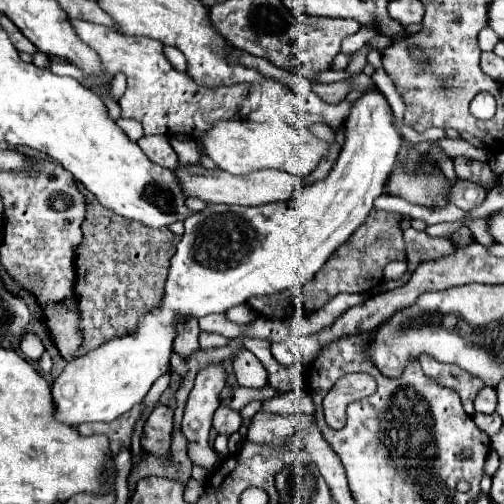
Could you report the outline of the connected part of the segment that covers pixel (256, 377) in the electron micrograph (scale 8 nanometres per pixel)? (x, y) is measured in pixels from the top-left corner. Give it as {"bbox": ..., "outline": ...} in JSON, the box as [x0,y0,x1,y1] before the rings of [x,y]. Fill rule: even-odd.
{"bbox":[233,349,267,387],"outline":[[[239,349],[233,355],[233,369],[235,369],[237,383],[243,385],[243,387],[263,387],[263,385],[267,385],[265,367],[247,349]]]}

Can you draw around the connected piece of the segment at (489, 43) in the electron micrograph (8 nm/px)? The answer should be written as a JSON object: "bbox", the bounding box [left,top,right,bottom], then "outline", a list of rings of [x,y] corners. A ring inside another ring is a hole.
{"bbox":[479,27,499,51],"outline":[[[489,27],[481,29],[481,33],[479,33],[479,47],[481,47],[483,51],[491,51],[497,41],[499,41],[499,37],[497,37]]]}

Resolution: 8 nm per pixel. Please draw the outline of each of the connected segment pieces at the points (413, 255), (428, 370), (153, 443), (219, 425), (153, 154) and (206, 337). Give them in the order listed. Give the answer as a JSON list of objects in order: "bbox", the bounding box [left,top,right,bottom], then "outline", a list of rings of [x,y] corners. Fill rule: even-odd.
[{"bbox":[385,227,455,291],"outline":[[[413,227],[403,231],[403,241],[405,241],[405,253],[407,253],[409,269],[401,279],[386,283],[385,291],[405,285],[405,281],[417,269],[419,263],[425,263],[425,261],[431,261],[431,259],[435,261],[435,259],[447,257],[447,255],[451,255],[455,251],[453,243],[447,237],[429,237],[425,231],[415,231]]]},{"bbox":[419,357,485,415],"outline":[[[421,357],[419,359],[423,371],[427,377],[431,377],[433,381],[437,381],[443,387],[449,387],[453,391],[459,393],[461,401],[463,401],[463,409],[465,413],[473,415],[473,399],[475,395],[485,387],[483,379],[479,377],[471,377],[465,369],[457,367],[457,365],[443,365],[439,361],[433,361],[433,357]]]},{"bbox":[141,405,173,455],"outline":[[[157,405],[145,421],[141,447],[153,455],[167,455],[171,445],[171,431],[173,431],[173,411],[165,405]]]},{"bbox":[213,405,241,435],"outline":[[[219,405],[219,409],[215,411],[215,417],[213,417],[213,427],[219,433],[231,435],[231,433],[239,431],[239,427],[241,427],[241,415],[235,409],[227,407],[227,405]]]},{"bbox":[137,135,179,169],"outline":[[[145,135],[137,141],[137,145],[141,147],[141,151],[157,165],[167,167],[167,169],[175,169],[179,165],[177,161],[177,153],[173,151],[173,147],[169,145],[169,139],[165,135]]]},{"bbox":[199,331,229,349],"outline":[[[201,331],[199,335],[199,345],[201,349],[213,349],[213,347],[223,347],[227,345],[229,339],[223,337],[223,335],[215,335],[215,333],[207,333],[207,331]]]}]

